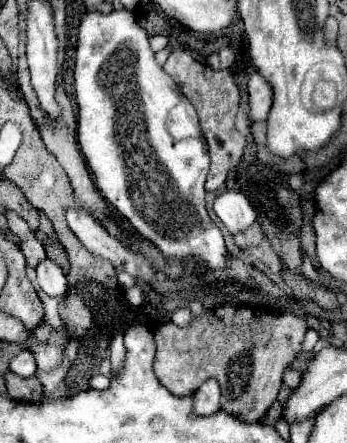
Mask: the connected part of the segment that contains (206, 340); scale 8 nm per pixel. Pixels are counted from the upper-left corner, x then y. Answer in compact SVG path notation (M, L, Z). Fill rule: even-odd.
M226 303L206 311L200 317L192 317L188 327L178 327L172 321L166 321L156 331L158 353L154 359L154 375L158 381L174 395L184 397L194 393L206 379L216 379L222 389L220 409L224 413L232 413L246 423L260 421L270 405L278 397L278 389L282 385L282 373L292 361L300 355L302 339L308 331L306 319L290 313L272 313L266 309L254 309L244 303Z

